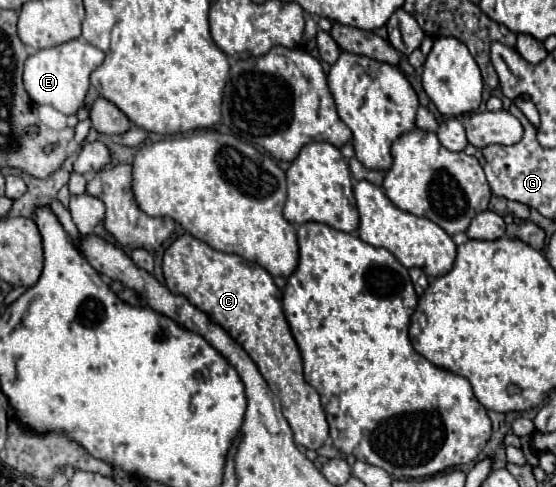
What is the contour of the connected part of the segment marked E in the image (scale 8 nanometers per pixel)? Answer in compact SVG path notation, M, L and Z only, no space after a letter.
M81 38L39 50L25 62L25 72L23 72L25 90L37 104L49 104L63 114L77 114L89 88L89 74L103 62L103 58L105 54L99 48L87 44Z

